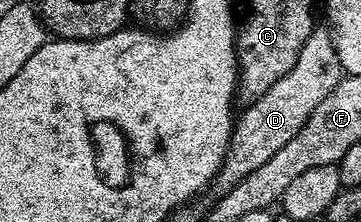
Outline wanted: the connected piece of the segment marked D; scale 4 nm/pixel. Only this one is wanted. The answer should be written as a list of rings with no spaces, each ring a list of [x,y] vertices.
[[[316,28],[306,44],[302,44],[302,50],[298,52],[298,58],[294,66],[290,68],[274,84],[270,85],[267,91],[256,102],[249,102],[243,107],[244,111],[239,111],[232,128],[232,139],[228,145],[228,154],[224,157],[224,164],[220,168],[220,173],[214,179],[214,186],[217,191],[223,192],[234,188],[254,168],[262,168],[282,144],[286,144],[306,124],[306,120],[334,92],[334,88],[340,83],[342,71],[338,52],[332,43],[332,35],[327,29]]]

